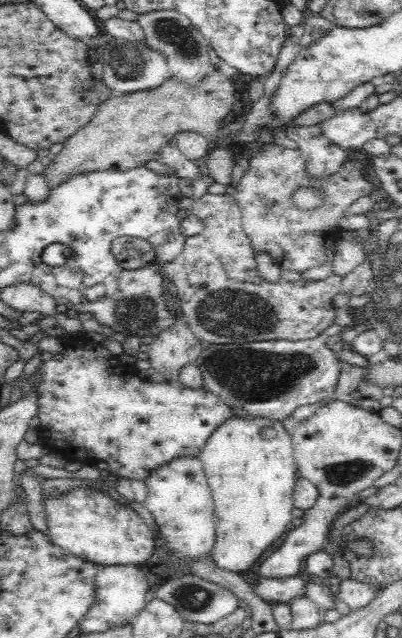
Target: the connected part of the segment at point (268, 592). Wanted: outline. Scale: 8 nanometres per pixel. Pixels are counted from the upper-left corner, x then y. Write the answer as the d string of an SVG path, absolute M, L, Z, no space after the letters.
M260 575L251 584L255 595L266 601L274 600L279 603L291 602L297 596L305 596L303 580L299 576L283 576L283 578L269 578Z

